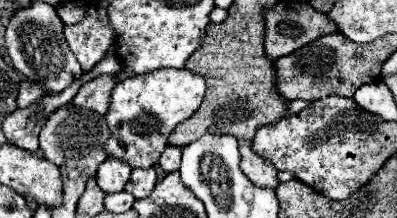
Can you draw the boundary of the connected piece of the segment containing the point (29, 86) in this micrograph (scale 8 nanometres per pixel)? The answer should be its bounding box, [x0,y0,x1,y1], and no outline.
[16,79,44,109]

